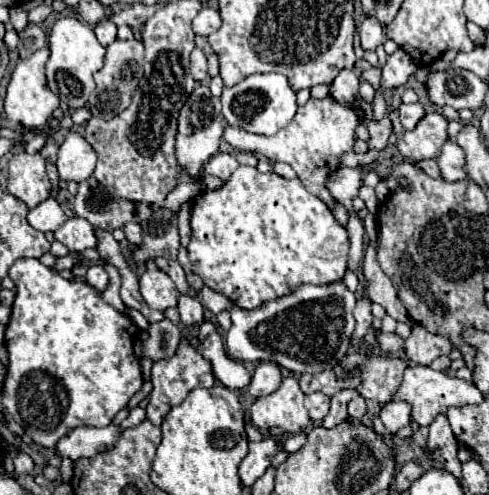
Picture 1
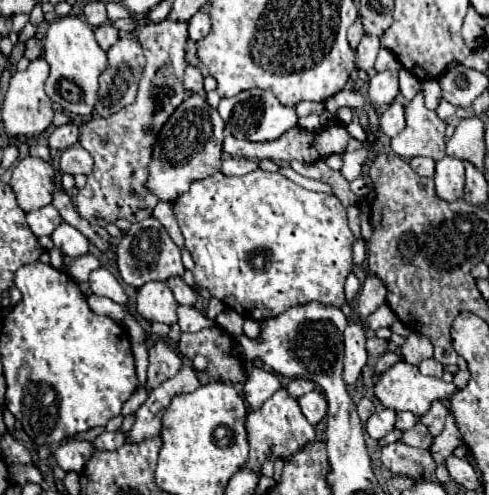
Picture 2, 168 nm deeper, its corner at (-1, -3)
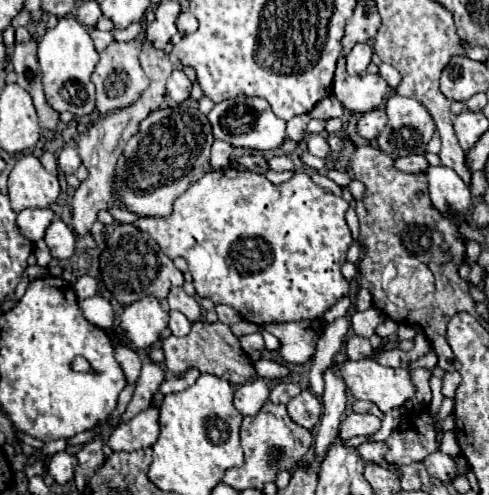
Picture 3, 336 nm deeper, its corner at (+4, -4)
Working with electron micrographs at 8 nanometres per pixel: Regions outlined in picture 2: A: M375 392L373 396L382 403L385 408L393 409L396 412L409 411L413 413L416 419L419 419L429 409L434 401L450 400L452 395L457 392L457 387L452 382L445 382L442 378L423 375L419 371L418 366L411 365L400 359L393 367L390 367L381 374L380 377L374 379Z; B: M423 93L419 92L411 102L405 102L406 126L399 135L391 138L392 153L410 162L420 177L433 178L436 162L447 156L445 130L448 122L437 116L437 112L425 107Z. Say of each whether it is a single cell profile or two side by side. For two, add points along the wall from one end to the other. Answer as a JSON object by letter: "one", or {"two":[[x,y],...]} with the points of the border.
{"A":"one","B":{"two":[[408,160],[413,156],[428,156],[435,162]]}}

